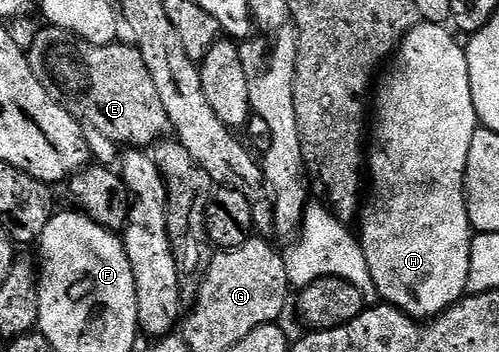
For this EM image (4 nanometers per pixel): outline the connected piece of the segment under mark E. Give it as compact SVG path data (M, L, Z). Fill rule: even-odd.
M47 29L40 30L33 36L32 47L29 45L26 50L28 63L34 76L38 76L42 88L46 88L52 99L62 104L62 108L66 108L66 112L70 112L77 122L102 132L114 143L125 142L125 147L128 148L148 148L148 145L151 147L167 135L164 133L169 133L166 107L158 96L158 87L150 76L150 68L146 68L146 60L142 60L142 52L138 52L135 45L99 46L83 42L80 38L73 38L71 34L65 34L62 30Z

